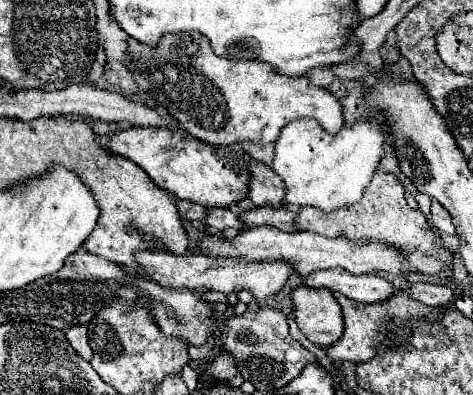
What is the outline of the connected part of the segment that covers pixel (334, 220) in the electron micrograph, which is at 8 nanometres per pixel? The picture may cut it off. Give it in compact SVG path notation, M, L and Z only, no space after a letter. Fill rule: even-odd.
M377 171L371 183L365 187L361 201L355 205L331 213L323 213L321 209L299 209L299 225L303 225L305 231L315 231L325 237L383 237L383 241L403 245L403 249L411 253L411 273L437 275L453 261L453 255L435 241L425 215L419 209L409 209L405 189L391 173Z

